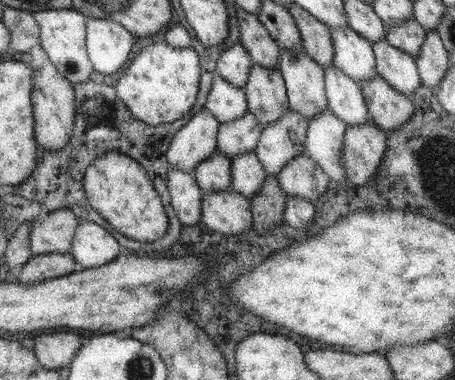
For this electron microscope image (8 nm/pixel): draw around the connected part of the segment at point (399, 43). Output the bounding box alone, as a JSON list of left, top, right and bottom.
[386,18,427,59]

